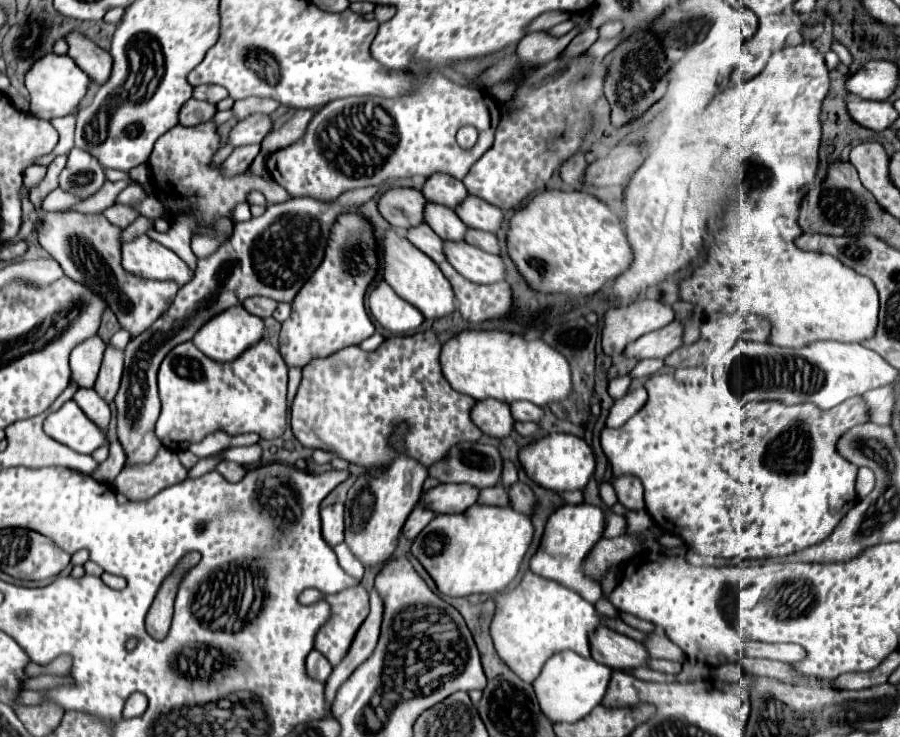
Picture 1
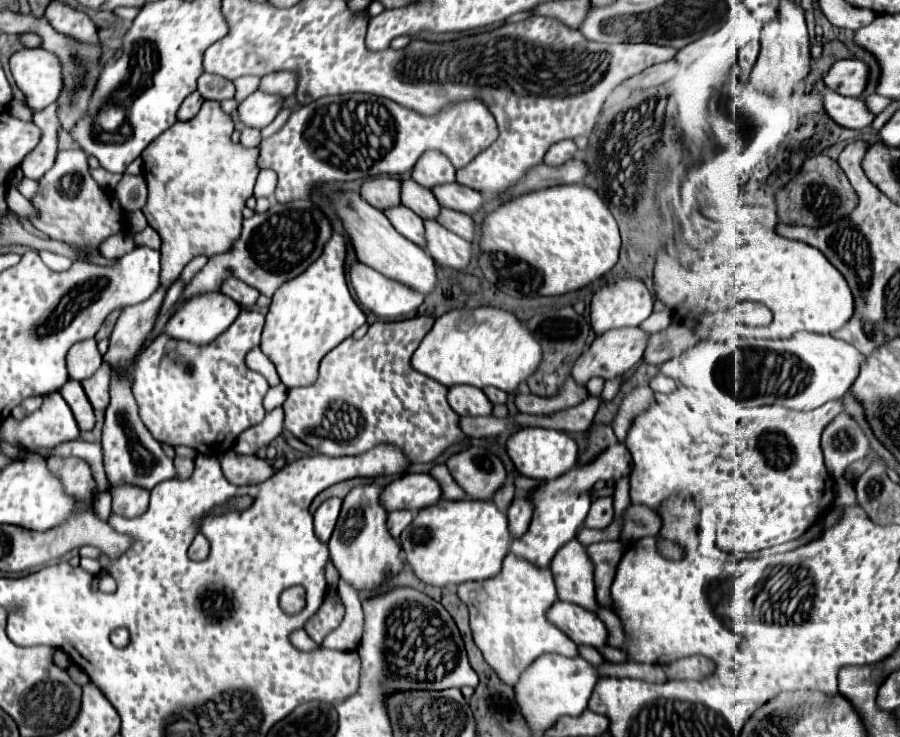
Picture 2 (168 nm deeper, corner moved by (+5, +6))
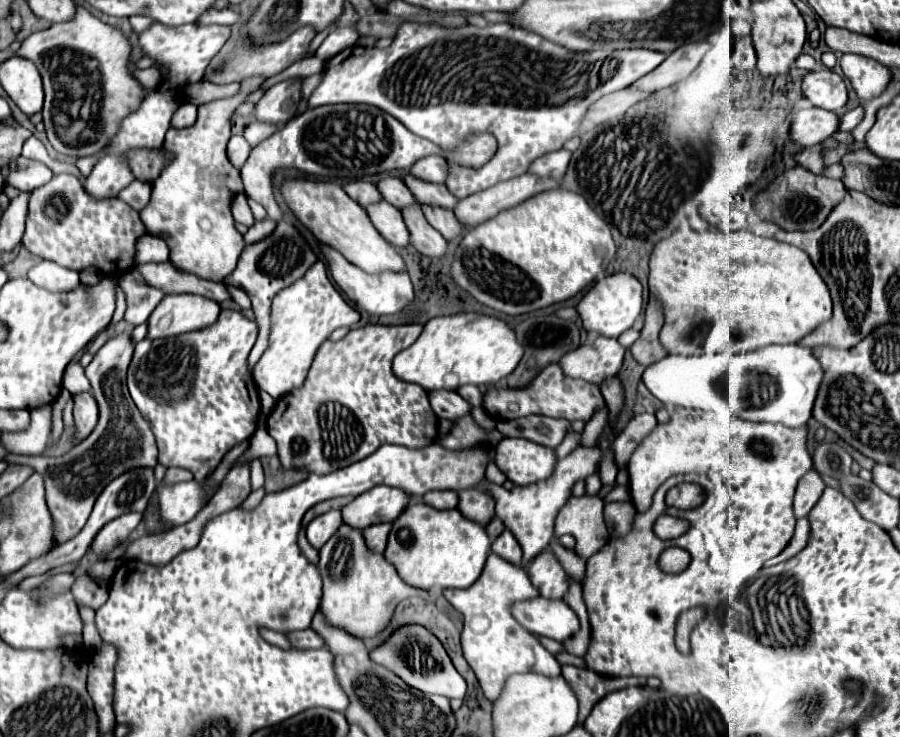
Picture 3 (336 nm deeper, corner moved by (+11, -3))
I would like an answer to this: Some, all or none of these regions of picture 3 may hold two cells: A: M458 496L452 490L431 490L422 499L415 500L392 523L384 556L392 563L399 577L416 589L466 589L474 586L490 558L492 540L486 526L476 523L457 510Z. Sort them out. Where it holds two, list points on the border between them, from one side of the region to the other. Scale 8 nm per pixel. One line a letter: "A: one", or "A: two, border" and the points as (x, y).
A: two, border (419, 500), (436, 509), (456, 508)

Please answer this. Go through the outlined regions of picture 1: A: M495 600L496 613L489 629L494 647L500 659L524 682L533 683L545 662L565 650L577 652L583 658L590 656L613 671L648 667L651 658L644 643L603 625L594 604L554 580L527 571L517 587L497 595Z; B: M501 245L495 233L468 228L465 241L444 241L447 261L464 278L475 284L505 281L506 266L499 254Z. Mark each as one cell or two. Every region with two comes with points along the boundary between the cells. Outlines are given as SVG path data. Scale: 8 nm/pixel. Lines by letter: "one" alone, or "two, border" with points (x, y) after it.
A: two, border (602, 625), (590, 637), (590, 655)
B: two, border (465, 241), (482, 249), (498, 255)

